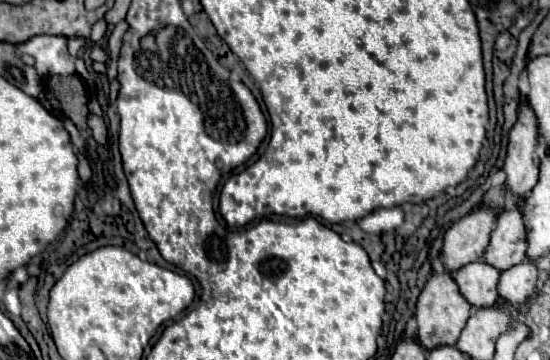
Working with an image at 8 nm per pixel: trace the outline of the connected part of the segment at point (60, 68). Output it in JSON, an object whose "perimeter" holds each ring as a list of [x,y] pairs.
{"perimeter":[[[33,36],[17,48],[35,58],[35,68],[41,76],[67,76],[75,72],[65,36]]]}

